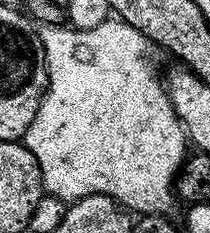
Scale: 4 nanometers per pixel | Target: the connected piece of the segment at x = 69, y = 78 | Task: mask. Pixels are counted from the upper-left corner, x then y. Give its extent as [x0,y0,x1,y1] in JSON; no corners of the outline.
[22,19,189,215]

